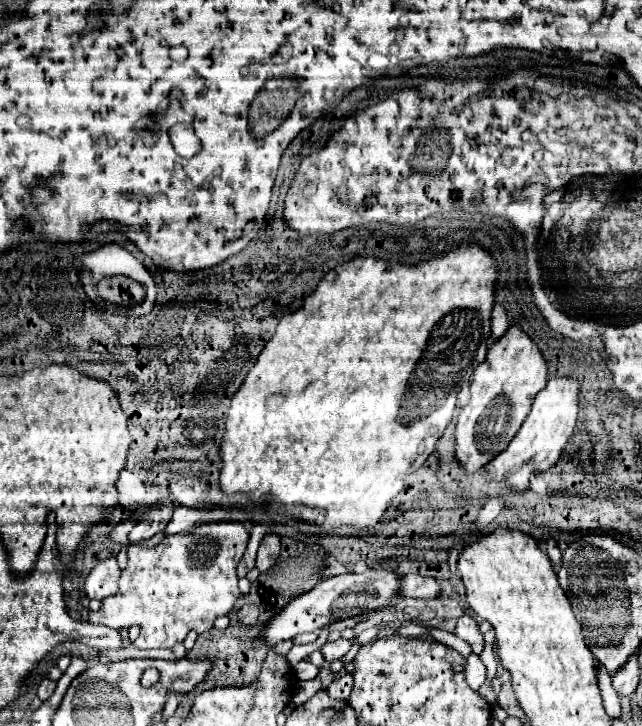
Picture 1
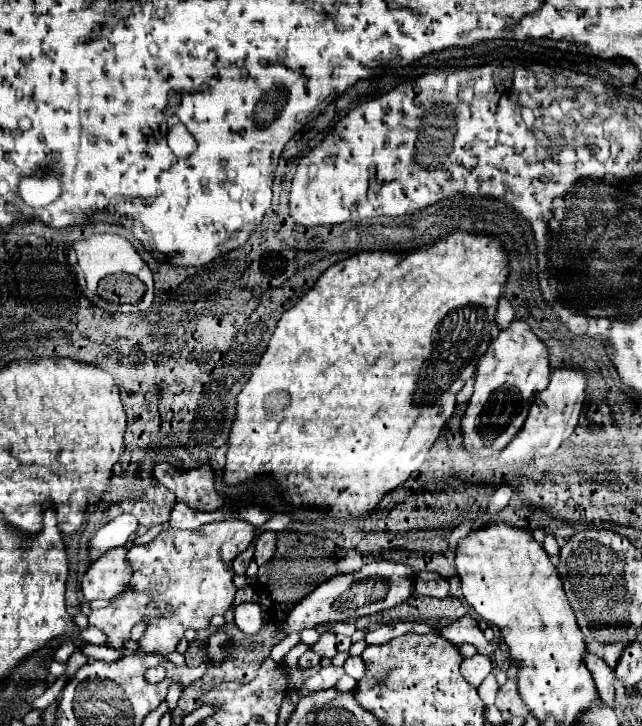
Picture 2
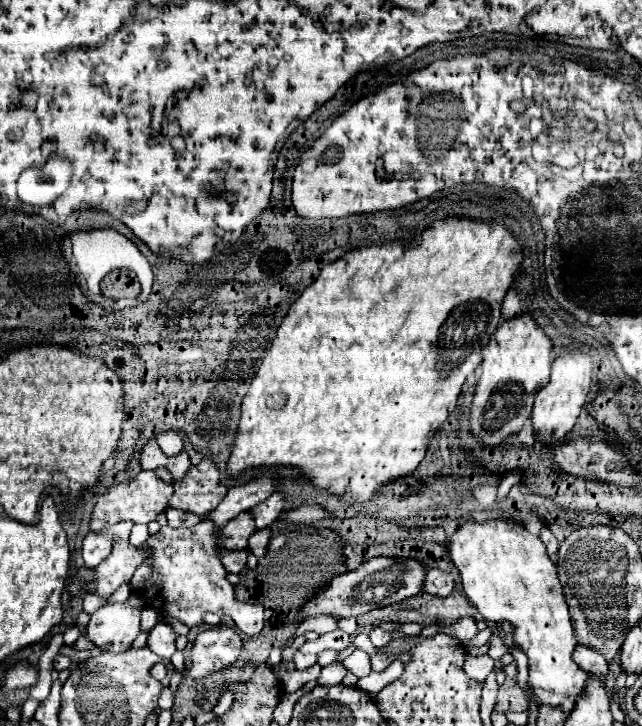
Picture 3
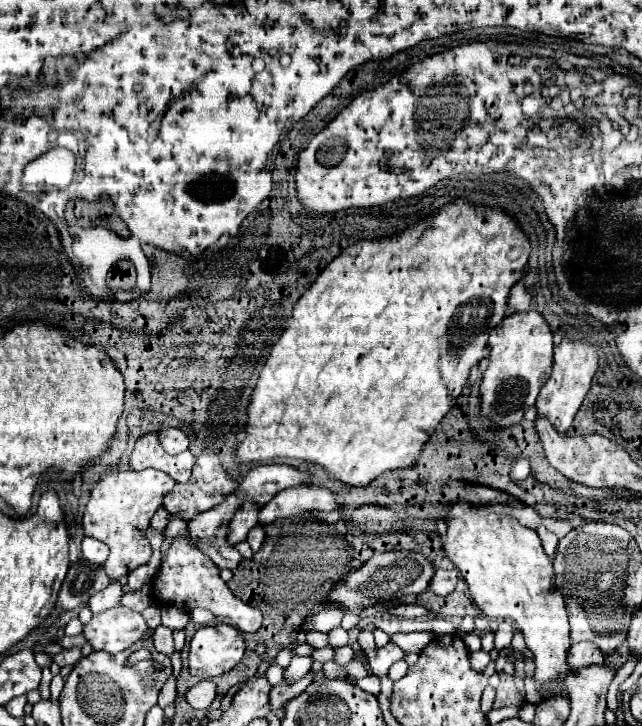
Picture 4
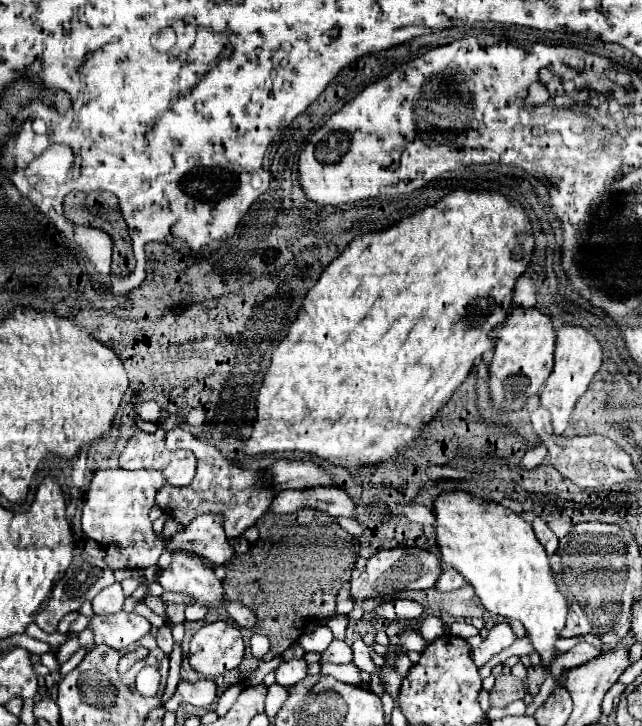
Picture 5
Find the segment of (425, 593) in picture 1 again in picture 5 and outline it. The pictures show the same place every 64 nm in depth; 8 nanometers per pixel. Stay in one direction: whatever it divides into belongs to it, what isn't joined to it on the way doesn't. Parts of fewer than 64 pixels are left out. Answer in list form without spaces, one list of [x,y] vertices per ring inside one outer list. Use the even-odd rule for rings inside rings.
[[[446,568],[440,576],[440,580],[436,582],[436,590],[440,592],[452,592],[456,588],[460,588],[464,584],[464,576],[460,576],[460,572],[456,572],[454,568]]]

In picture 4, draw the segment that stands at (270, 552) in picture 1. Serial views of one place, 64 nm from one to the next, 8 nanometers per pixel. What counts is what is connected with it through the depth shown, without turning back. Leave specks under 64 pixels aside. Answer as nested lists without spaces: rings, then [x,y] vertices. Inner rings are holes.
[[[254,526],[250,532],[248,532],[248,544],[252,546],[252,550],[258,550],[260,546],[262,546],[262,542],[264,542],[264,530],[260,528],[260,526]]]

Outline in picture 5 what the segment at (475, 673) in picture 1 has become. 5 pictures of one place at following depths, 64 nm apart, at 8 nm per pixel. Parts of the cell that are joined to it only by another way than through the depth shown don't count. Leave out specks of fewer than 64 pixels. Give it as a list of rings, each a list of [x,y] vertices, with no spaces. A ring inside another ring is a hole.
[[[504,622],[494,624],[490,628],[488,636],[484,638],[484,642],[472,652],[476,666],[484,666],[492,656],[500,654],[504,648],[510,648],[514,640],[516,640],[516,634],[512,632],[512,628],[508,624],[504,624]]]

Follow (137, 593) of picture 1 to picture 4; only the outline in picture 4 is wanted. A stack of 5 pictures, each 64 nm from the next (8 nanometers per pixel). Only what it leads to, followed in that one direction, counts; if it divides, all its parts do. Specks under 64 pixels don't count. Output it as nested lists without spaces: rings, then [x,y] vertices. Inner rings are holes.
[[[244,502],[236,510],[234,518],[228,524],[228,542],[230,544],[242,542],[246,538],[248,530],[258,524],[258,512],[260,510],[262,510],[262,506],[260,504],[252,504],[252,502]],[[182,538],[174,540],[168,554],[164,556],[160,570],[156,572],[152,584],[156,588],[156,596],[160,602],[170,602],[174,606],[180,606],[184,610],[194,610],[194,608],[206,608],[214,612],[216,616],[226,616],[226,618],[238,618],[238,624],[246,624],[246,632],[256,632],[262,626],[262,616],[256,608],[250,608],[242,600],[234,598],[234,594],[228,590],[226,582],[218,576],[218,566],[208,560],[200,550],[192,550]],[[240,614],[244,616],[240,620]],[[158,626],[158,628],[154,630],[152,638],[154,638],[154,646],[156,646],[158,652],[168,654],[168,656],[172,654],[172,650],[174,650],[174,640],[172,640],[172,630],[170,630],[170,628]]]

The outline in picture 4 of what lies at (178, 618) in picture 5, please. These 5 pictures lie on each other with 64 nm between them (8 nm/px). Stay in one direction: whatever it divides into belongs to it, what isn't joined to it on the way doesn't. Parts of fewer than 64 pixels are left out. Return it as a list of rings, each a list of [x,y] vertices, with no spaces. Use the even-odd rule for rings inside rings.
[[[164,605],[161,608],[161,622],[171,630],[185,630],[189,622],[189,615],[173,605]]]

